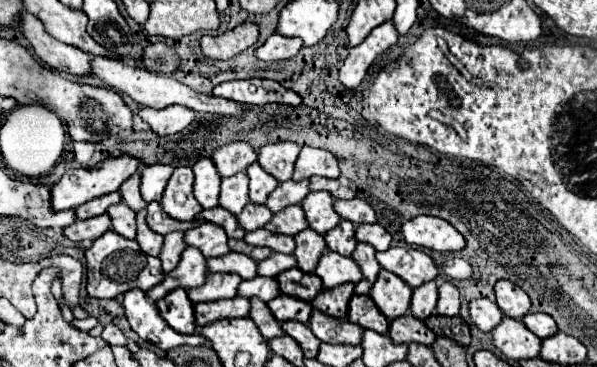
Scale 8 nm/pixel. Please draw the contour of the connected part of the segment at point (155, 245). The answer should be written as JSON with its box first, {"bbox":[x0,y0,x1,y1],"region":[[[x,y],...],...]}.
{"bbox":[136,209,164,257],"region":[[[144,209],[136,213],[136,223],[138,223],[138,237],[136,237],[136,241],[140,243],[142,251],[144,251],[146,255],[158,257],[160,251],[162,251],[164,237],[162,237],[162,235],[156,235],[156,233],[148,227],[148,223],[146,223],[146,211],[144,211]]]}

